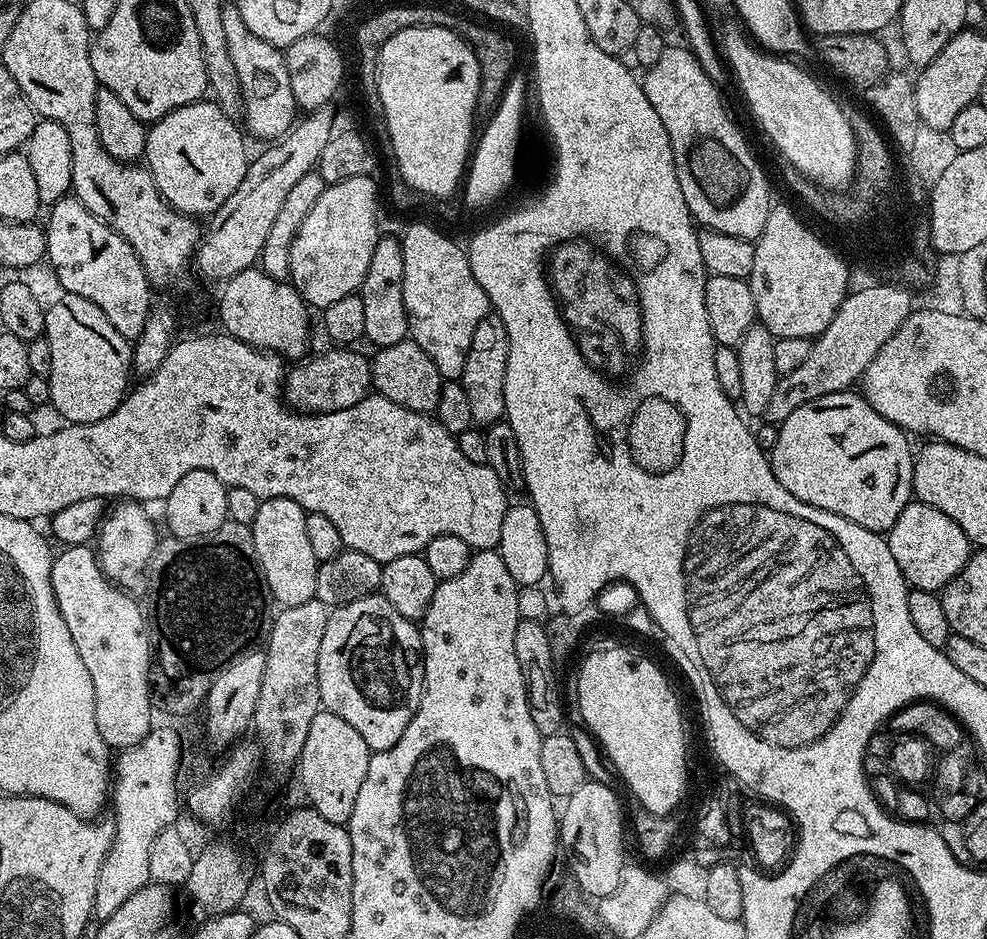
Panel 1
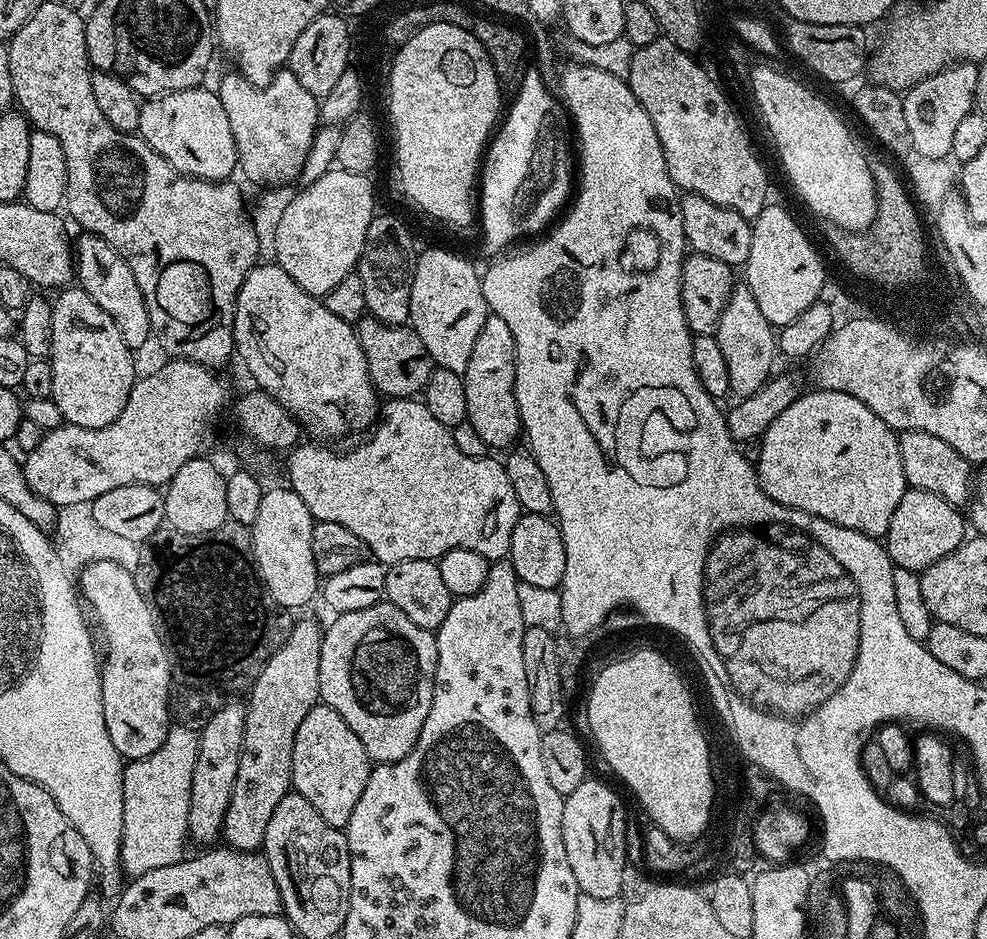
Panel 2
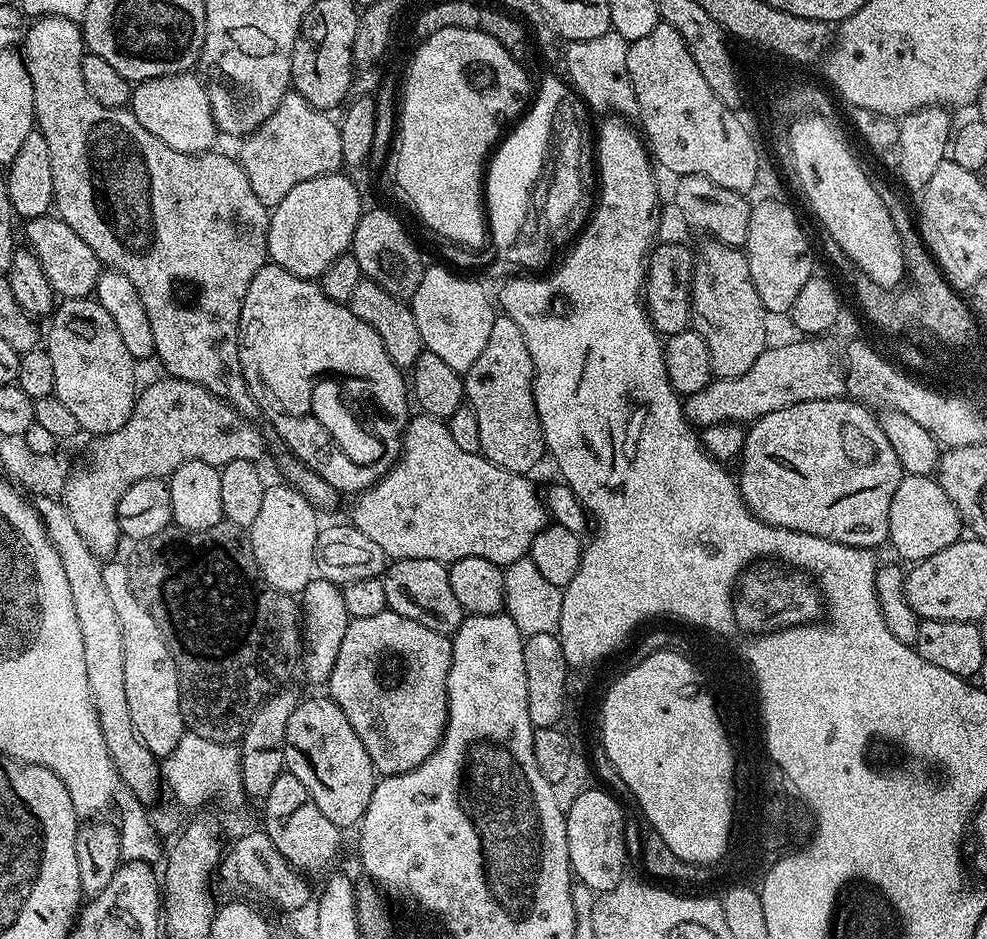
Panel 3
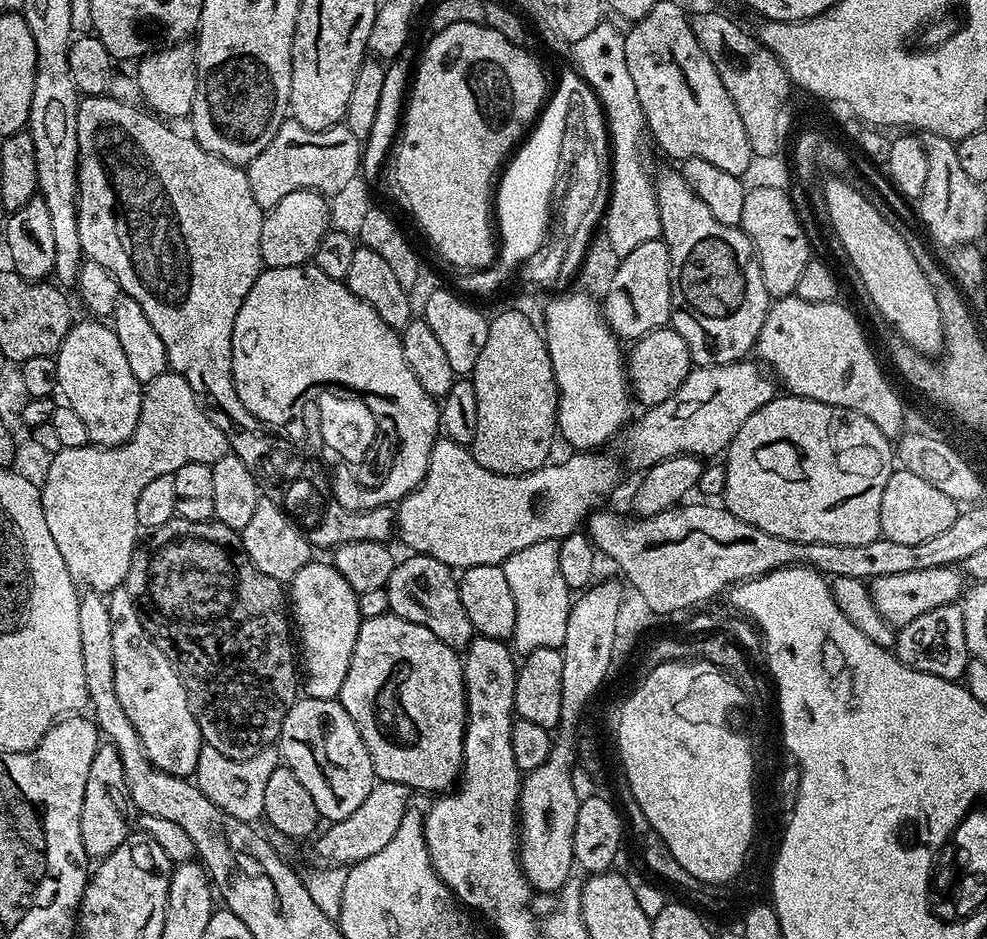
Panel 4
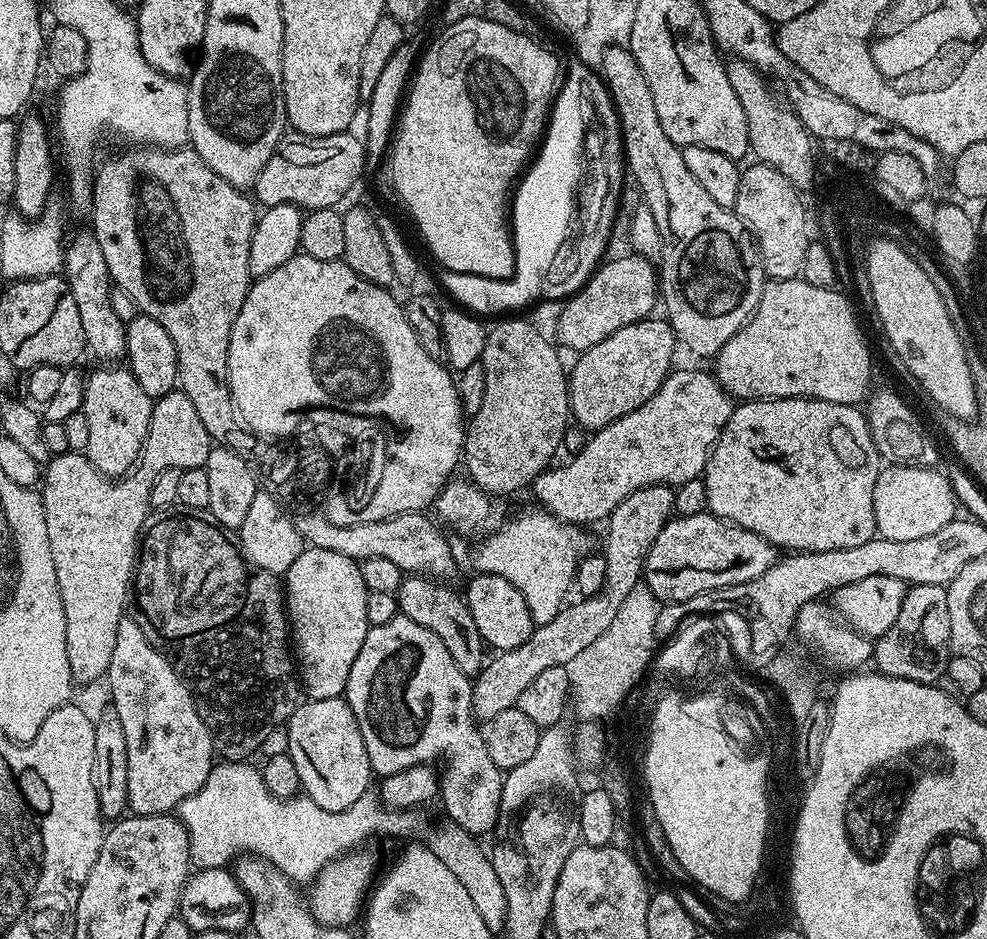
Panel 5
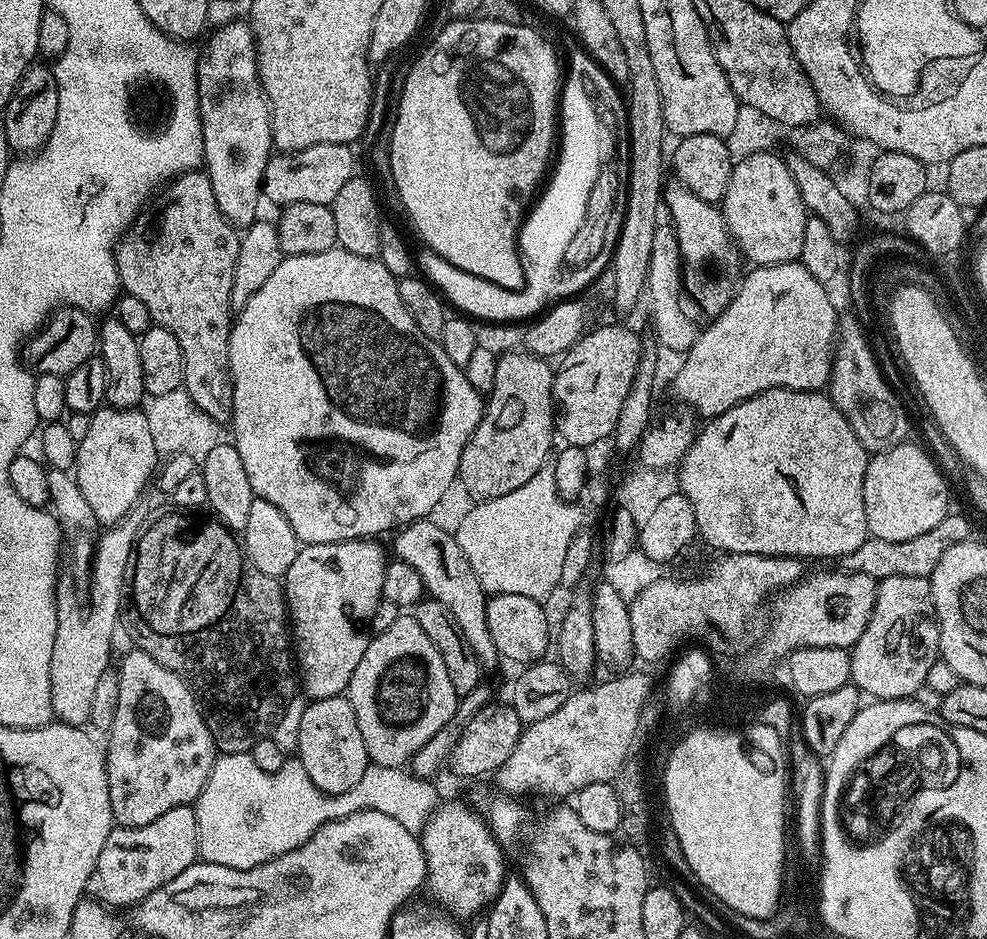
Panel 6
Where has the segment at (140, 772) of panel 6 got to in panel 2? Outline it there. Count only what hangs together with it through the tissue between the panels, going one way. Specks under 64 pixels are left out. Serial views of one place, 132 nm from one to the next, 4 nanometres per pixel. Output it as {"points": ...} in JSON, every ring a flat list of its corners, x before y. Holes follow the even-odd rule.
{"points":[[90,562,78,573,78,588,83,603,90,612,92,607,100,623,99,639,104,639,100,685,106,734,125,761,146,759,167,736,172,687,172,667,152,611,146,606,146,598,138,594,135,575,115,562]]}

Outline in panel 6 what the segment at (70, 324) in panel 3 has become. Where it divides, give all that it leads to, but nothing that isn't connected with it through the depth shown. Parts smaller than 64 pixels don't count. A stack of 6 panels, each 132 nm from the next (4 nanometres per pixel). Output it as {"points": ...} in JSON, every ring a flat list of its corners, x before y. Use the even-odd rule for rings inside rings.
{"points":[[102,406,91,413,90,430,76,445,76,485,82,490,94,518,101,525,120,523,137,507,140,495,158,468,158,453,146,414,139,407]]}

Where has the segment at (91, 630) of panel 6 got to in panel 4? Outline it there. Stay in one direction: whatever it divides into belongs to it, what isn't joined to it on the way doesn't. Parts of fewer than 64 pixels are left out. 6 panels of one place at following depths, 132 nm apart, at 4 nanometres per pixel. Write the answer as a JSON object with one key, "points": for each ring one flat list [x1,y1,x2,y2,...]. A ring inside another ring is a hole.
{"points":[[171,370,158,374,154,382,143,385,142,391,144,397,138,426,125,444,119,444,116,448,102,448,89,443,53,452,50,470,46,473,44,484,39,487,42,514,46,514,46,526,58,546,58,554,62,554,62,562,66,562,66,570,70,570,77,585,101,594,110,594,121,587,132,571,132,562,138,552,136,532,141,531,136,515,138,494,142,494,142,489,154,482,154,478,170,476,190,462,213,464,230,452,226,434,222,434,222,430,210,422,204,407,200,405,200,399,194,390,190,390,190,382,186,382,182,374]]}

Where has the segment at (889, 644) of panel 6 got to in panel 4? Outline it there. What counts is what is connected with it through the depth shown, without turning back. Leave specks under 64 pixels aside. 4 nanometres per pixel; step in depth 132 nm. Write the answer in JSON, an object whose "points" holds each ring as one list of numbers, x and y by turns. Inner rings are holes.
{"points":[[954,603,926,610,922,618,914,618,914,622,897,631,894,651,902,663,914,670,922,670,938,678,959,681,970,659,963,607,959,603]]}

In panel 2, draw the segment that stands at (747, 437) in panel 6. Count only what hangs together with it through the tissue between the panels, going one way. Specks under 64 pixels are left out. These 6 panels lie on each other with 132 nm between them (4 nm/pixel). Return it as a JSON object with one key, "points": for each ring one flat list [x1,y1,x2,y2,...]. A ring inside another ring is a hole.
{"points":[[811,391,790,403,762,435,761,457,754,466,762,490,782,506,809,512,873,538,887,537,890,518,894,518,894,510,898,510,898,502,908,488,897,433,850,394]]}

